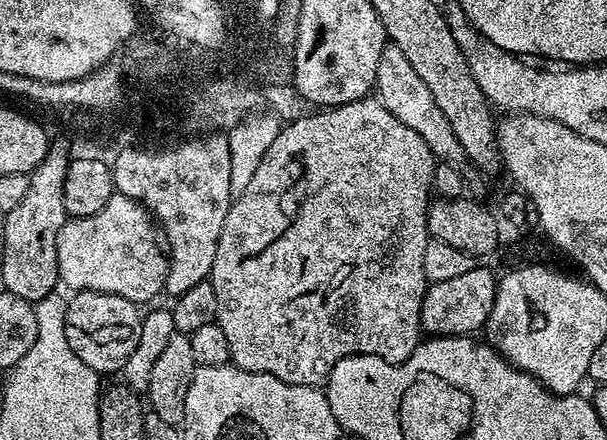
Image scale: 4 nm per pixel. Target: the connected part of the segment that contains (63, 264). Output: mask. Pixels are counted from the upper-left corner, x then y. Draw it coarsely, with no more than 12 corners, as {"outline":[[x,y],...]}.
{"outline":[[117,192],[56,240],[61,285],[145,304],[168,254],[150,211]]}

